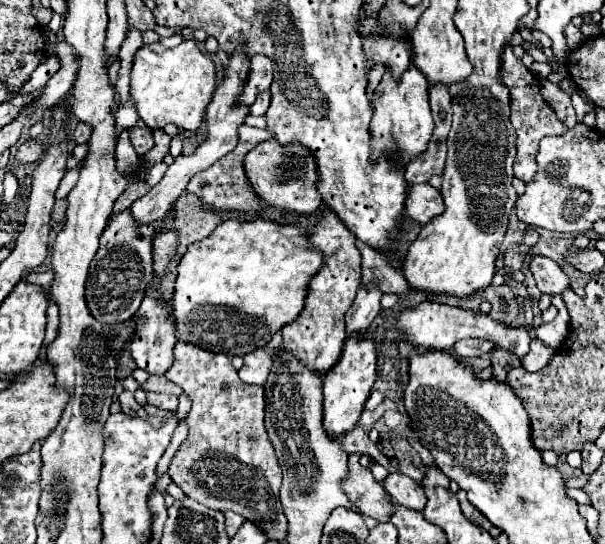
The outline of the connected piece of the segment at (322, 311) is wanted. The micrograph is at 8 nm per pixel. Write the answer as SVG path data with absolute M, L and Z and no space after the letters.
M332 211L322 215L320 223L310 233L310 241L324 253L324 265L310 281L306 307L300 317L282 329L282 347L288 349L306 369L326 375L332 365L338 363L348 337L344 329L344 315L360 287L360 251L354 245L356 237Z

